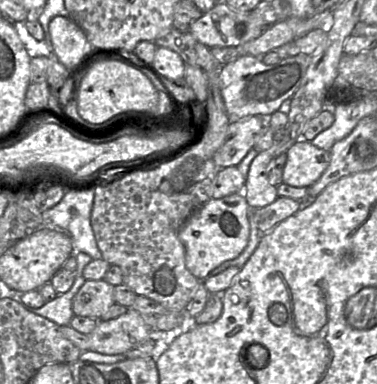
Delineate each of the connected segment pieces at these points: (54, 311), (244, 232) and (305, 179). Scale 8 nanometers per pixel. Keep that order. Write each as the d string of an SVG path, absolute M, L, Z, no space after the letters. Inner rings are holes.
M79 252L76 260L76 278L72 288L64 294L59 294L54 300L47 302L41 308L28 308L30 311L53 321L59 326L70 324L70 321L74 316L72 301L86 281L83 277L83 270L93 259L87 253Z
M237 193L209 199L193 211L179 230L179 239L185 247L185 264L193 276L203 281L213 269L242 253L250 234L248 212L249 205L245 197Z
M303 138L286 152L283 183L293 187L311 187L327 169L330 151L316 147Z

